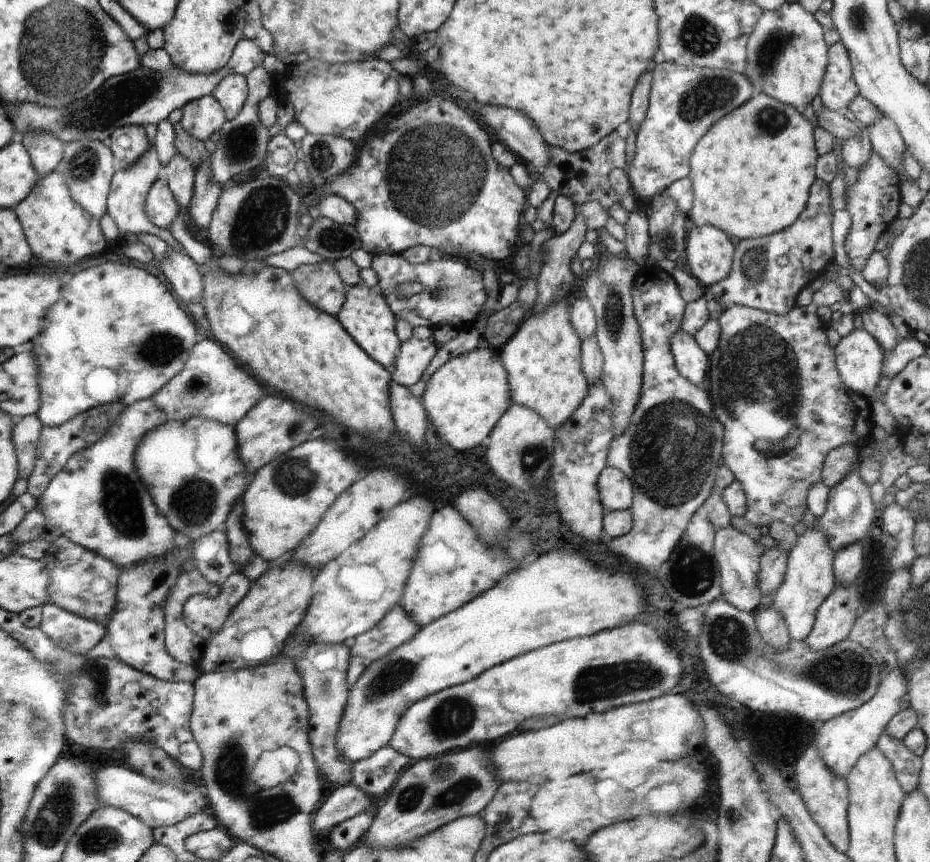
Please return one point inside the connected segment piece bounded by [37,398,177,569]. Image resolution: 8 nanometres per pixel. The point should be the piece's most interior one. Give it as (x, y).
(97, 503)

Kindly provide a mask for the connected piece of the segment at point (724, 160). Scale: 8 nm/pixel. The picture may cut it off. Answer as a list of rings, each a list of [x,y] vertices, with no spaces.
[[[764,92],[720,118],[700,138],[690,157],[689,178],[694,186],[694,204],[688,216],[692,222],[696,226],[716,226],[729,237],[736,236],[740,240],[760,238],[788,228],[806,208],[810,188],[818,181],[814,174],[819,158],[814,129],[801,111]]]

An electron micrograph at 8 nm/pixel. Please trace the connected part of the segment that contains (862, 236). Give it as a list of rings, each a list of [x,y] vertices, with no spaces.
[[[872,152],[868,162],[860,166],[856,182],[846,189],[846,210],[851,216],[851,227],[846,236],[845,250],[856,270],[862,271],[869,256],[874,252],[880,236],[898,217],[901,203],[901,179],[898,172],[878,152]]]

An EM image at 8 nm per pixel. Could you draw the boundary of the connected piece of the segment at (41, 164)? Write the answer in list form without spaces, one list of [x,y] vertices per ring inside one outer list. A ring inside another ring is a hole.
[[[28,130],[22,135],[21,142],[26,146],[26,152],[29,152],[40,176],[48,176],[60,166],[62,142],[58,137],[40,130]]]

